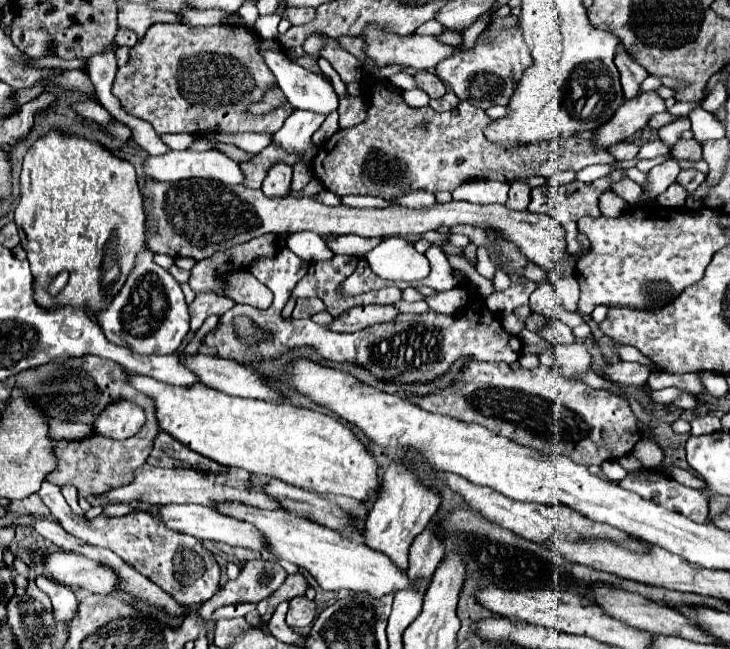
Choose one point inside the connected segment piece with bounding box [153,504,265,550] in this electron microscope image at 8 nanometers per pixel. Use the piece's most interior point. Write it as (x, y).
(199, 521)

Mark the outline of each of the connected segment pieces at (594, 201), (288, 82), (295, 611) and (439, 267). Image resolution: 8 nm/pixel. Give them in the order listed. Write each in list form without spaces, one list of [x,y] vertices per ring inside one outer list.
[[[619,168],[619,170],[613,170],[609,176],[605,178],[599,178],[595,182],[589,182],[589,184],[583,184],[583,182],[571,182],[571,184],[565,184],[565,186],[539,186],[539,188],[533,188],[531,190],[531,204],[529,204],[529,212],[543,212],[543,214],[549,214],[551,218],[555,218],[557,222],[563,222],[565,226],[577,226],[577,220],[583,218],[583,216],[593,216],[597,218],[601,212],[599,212],[599,196],[603,192],[607,192],[615,180],[621,180],[625,178],[625,172]]]
[[[265,52],[265,62],[293,108],[311,110],[325,116],[337,110],[337,94],[321,76],[293,64],[283,52]]]
[[[305,596],[291,600],[291,628],[305,628],[315,618],[315,602],[307,600]]]
[[[431,246],[425,252],[427,260],[431,262],[431,274],[420,281],[421,285],[435,288],[437,291],[447,291],[455,288],[455,280],[451,276],[451,266],[447,262],[447,257],[437,246]]]

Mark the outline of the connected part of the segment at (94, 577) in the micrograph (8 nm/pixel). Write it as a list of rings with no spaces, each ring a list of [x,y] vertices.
[[[25,550],[33,562],[39,562],[49,570],[49,578],[57,584],[71,588],[85,588],[93,594],[111,594],[117,590],[117,576],[105,564],[97,564],[93,560],[85,560],[83,556],[69,552],[49,552],[39,560],[35,552]]]

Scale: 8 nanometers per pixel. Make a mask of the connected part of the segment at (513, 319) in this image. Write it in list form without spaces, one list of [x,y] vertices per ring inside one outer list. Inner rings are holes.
[[[515,314],[505,316],[505,318],[501,320],[501,326],[503,326],[509,334],[513,334],[513,336],[519,336],[519,332],[525,328],[525,326],[523,326],[523,322],[521,322]]]

